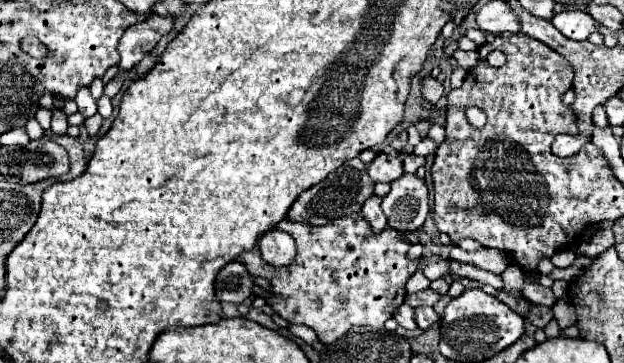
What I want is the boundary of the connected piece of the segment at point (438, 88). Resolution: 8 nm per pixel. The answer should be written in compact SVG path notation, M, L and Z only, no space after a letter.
M426 76L426 78L422 78L422 98L424 100L428 100L430 104L436 104L438 100L440 100L440 96L444 94L444 88L442 88L442 84L436 80L436 78L432 78L432 76Z

